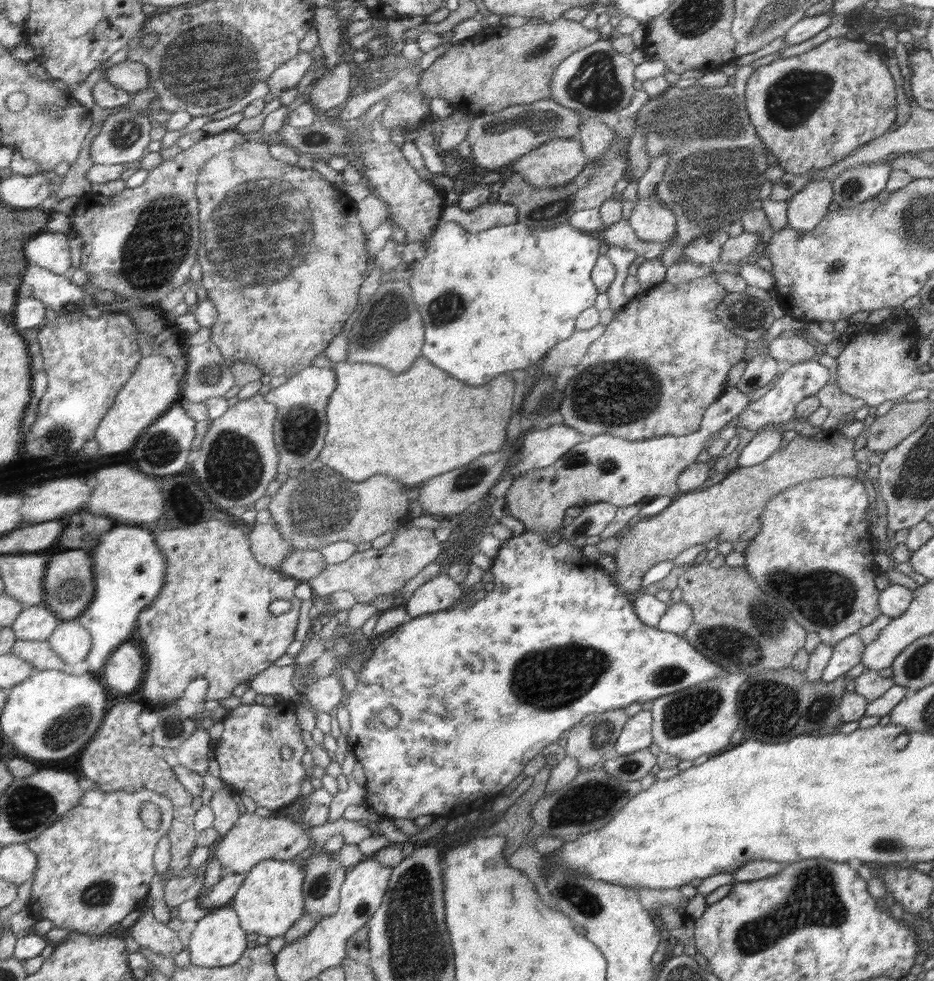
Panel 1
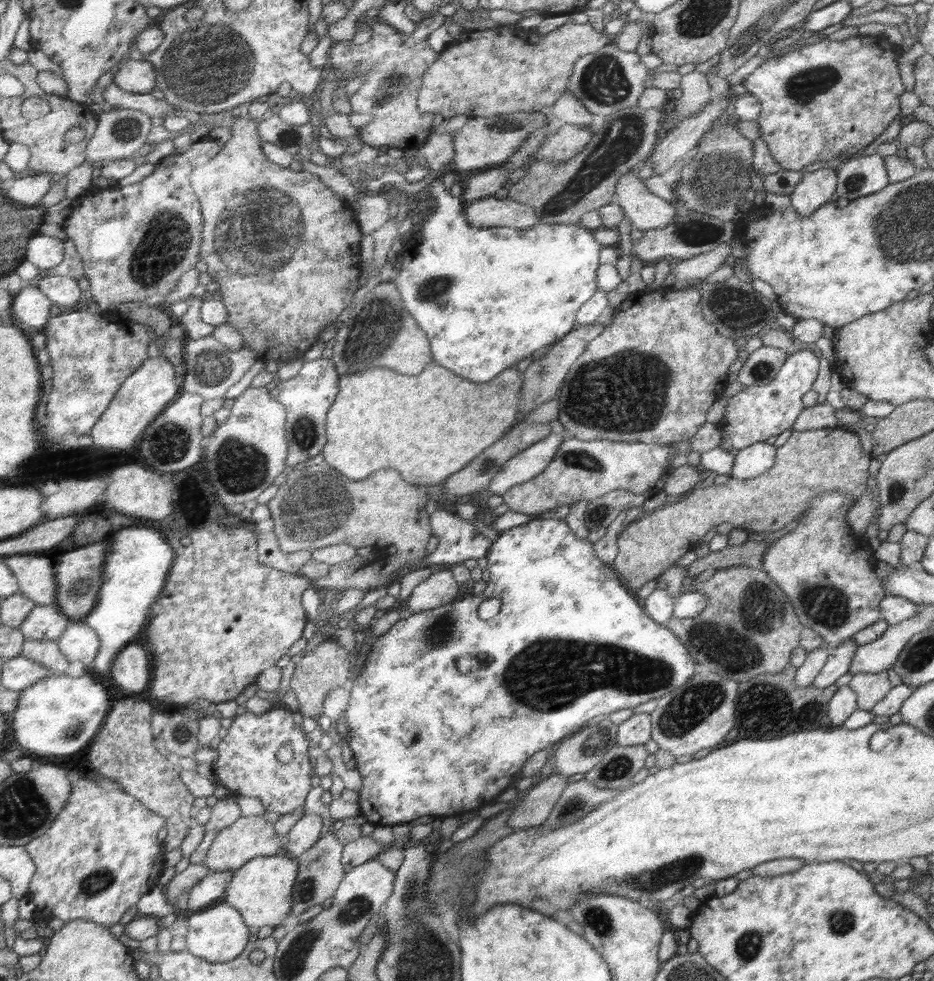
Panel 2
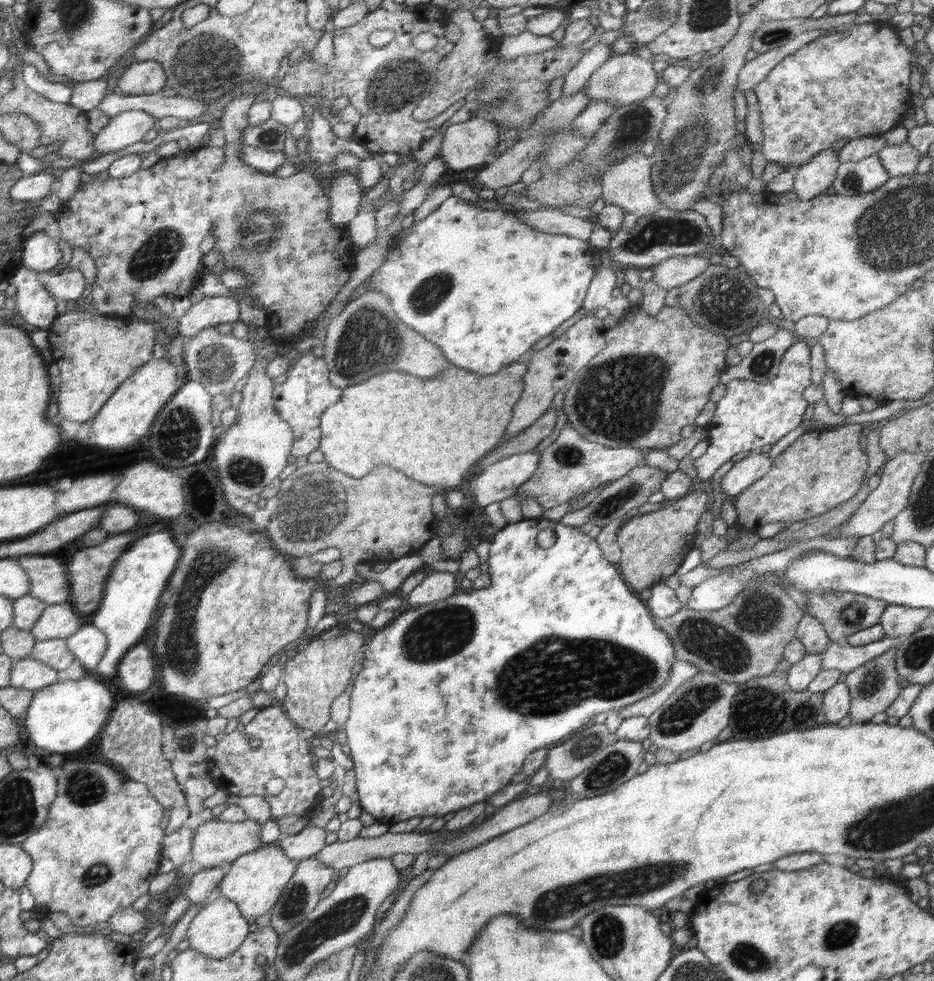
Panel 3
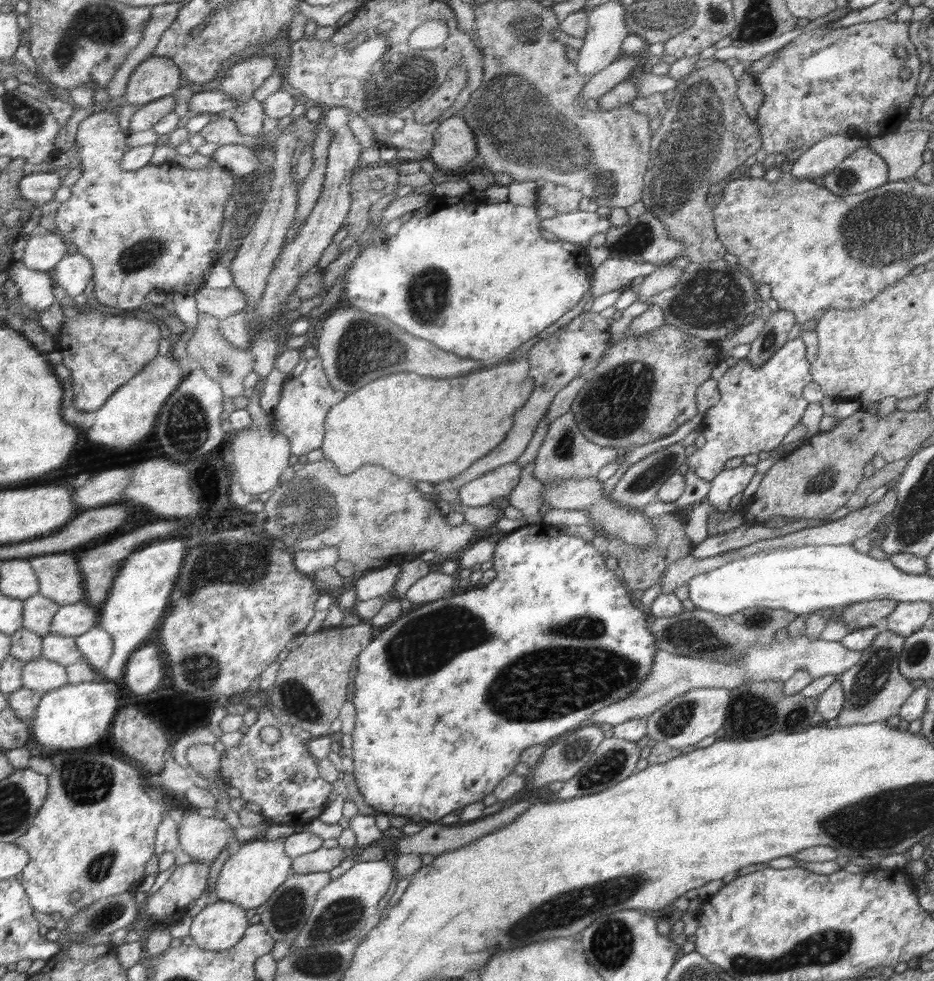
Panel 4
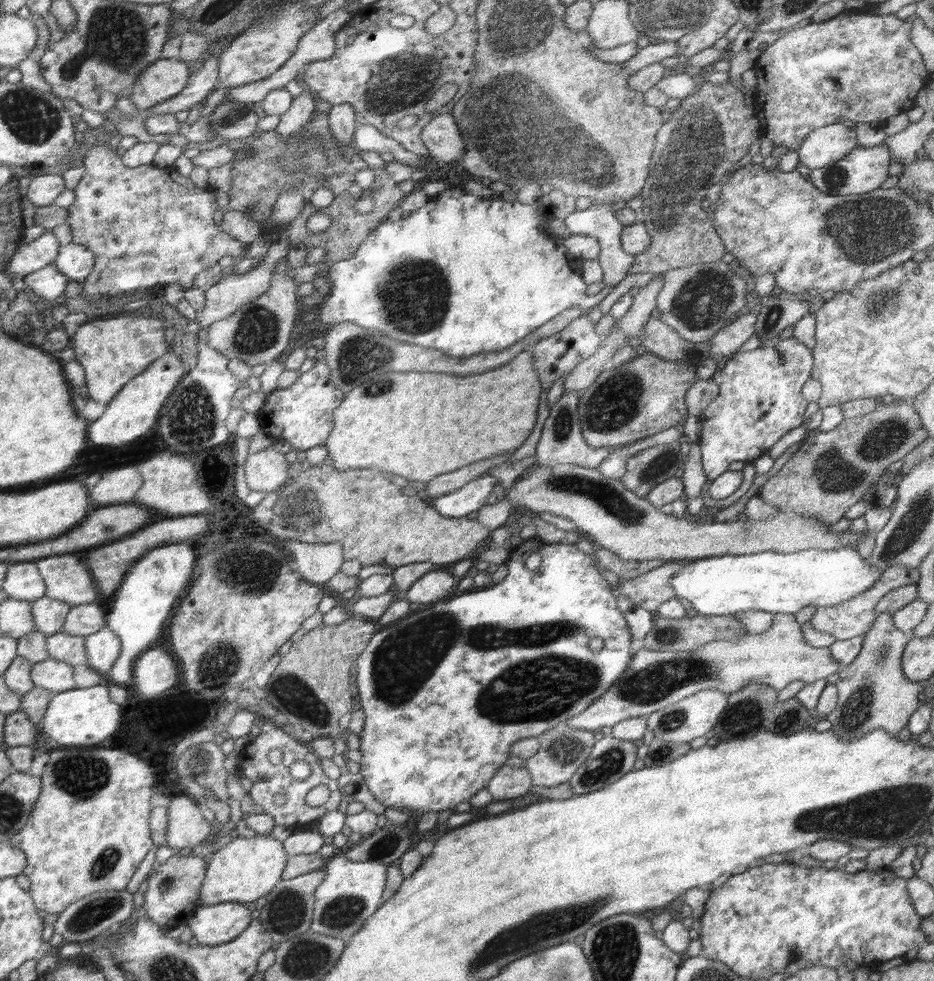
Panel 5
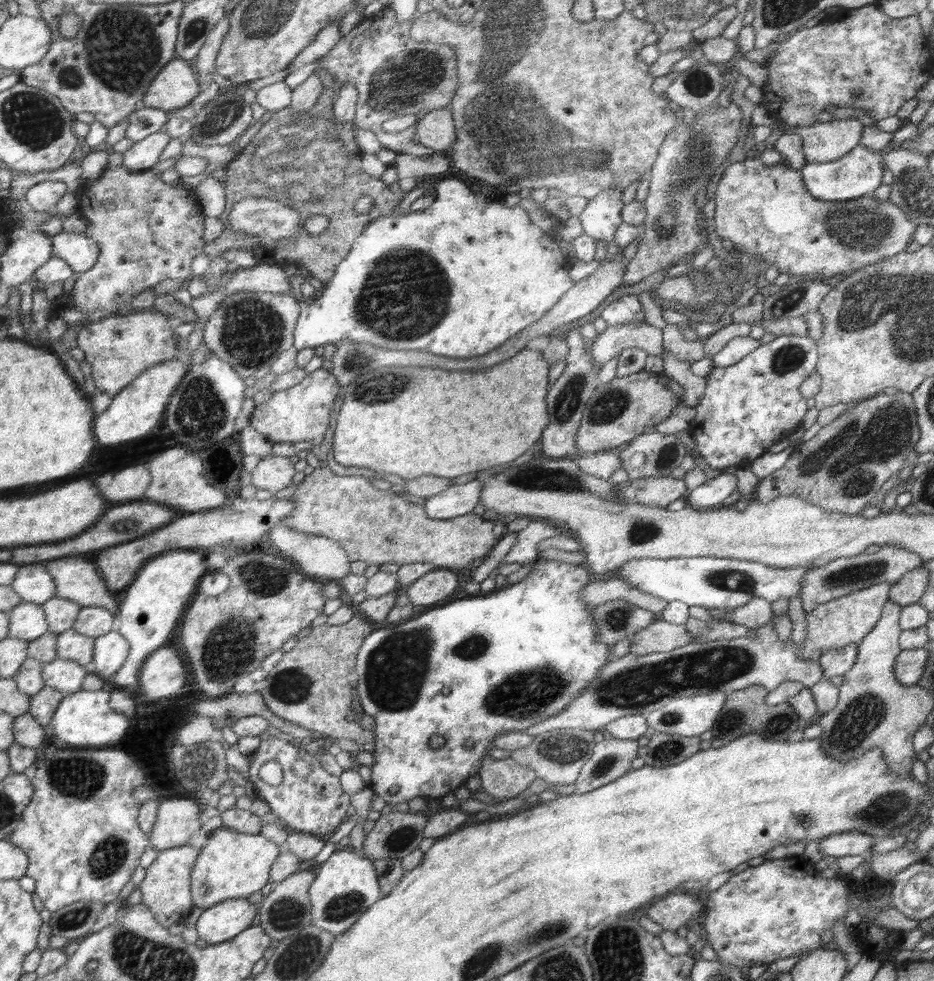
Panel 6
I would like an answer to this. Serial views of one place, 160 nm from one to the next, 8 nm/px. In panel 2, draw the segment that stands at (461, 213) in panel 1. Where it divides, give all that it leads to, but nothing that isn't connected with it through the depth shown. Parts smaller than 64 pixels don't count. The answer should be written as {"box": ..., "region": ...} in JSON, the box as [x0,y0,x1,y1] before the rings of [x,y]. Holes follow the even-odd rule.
{"box":[464,196,540,229],"region":[[[494,196],[481,198],[466,206],[464,212],[469,224],[476,228],[512,227],[521,229],[540,223],[531,206],[508,198],[504,200],[495,198]]]}

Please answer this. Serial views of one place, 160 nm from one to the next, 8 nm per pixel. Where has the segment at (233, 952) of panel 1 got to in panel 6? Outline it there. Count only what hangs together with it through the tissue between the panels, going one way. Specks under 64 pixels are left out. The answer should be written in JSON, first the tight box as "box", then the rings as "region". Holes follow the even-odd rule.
{"box":[195,899,256,945],"region":[[[227,899],[204,910],[195,922],[201,944],[217,945],[240,935],[255,922],[256,910],[247,899]]]}

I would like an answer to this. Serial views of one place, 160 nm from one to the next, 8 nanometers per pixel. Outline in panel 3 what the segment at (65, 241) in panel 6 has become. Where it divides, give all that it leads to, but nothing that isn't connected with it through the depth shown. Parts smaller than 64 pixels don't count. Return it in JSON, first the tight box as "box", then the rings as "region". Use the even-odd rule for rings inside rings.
{"box":[44,268,87,302],"region":[[[75,268],[62,269],[55,275],[45,277],[44,285],[57,300],[68,302],[74,302],[74,300],[81,302],[81,294],[87,286],[84,273]]]}

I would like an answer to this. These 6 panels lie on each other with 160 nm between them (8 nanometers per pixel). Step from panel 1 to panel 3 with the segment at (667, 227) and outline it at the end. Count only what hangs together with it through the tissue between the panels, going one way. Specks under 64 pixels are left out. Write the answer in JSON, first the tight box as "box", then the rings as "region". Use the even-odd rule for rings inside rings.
{"box":[599,150,661,217],"region":[[[641,150],[628,155],[619,164],[611,166],[599,178],[601,182],[601,197],[606,204],[618,205],[626,213],[636,214],[638,217],[653,214],[653,212],[661,209],[661,200],[653,188],[652,168],[652,158],[645,156]]]}

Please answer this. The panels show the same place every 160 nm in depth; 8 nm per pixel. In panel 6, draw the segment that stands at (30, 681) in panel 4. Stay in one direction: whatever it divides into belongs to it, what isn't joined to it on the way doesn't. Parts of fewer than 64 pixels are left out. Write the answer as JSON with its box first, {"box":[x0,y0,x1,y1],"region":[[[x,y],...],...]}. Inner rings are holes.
{"box":[42,657,94,694],"region":[[[56,657],[45,663],[42,678],[46,687],[52,687],[65,694],[82,690],[82,681],[88,673],[94,672],[93,664],[78,664],[75,660]]]}

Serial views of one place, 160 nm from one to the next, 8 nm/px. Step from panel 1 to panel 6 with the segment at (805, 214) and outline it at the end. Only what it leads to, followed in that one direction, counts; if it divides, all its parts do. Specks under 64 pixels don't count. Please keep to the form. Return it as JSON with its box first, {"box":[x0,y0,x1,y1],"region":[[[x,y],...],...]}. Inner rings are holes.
{"box":[794,118,864,163],"region":[[[822,118],[815,126],[794,129],[803,140],[803,153],[807,163],[831,162],[842,159],[857,146],[864,124],[858,119]]]}

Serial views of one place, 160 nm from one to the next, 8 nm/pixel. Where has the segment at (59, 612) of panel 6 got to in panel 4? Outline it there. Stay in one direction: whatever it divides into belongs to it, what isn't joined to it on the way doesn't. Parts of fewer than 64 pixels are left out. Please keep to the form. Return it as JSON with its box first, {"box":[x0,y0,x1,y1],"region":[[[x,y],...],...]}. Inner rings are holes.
{"box":[22,593,61,636],"region":[[[40,593],[24,600],[24,622],[22,628],[44,636],[49,633],[53,616],[60,610],[61,605]]]}

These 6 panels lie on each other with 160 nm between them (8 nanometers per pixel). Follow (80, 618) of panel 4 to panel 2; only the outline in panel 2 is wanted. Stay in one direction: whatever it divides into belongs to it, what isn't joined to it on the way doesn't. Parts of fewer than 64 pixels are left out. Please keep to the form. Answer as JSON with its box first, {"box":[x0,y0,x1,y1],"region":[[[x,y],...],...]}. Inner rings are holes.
{"box":[17,604,72,640],"region":[[[56,604],[37,605],[17,629],[28,640],[56,640],[72,621]]]}

